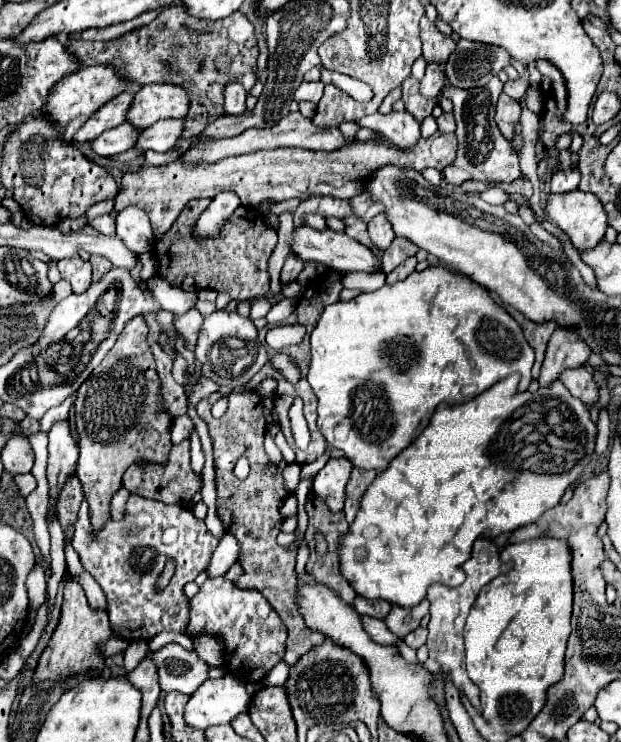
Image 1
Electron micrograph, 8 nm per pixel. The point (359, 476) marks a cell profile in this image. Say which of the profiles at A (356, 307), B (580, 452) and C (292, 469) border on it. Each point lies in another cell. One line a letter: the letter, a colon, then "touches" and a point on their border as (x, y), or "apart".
A: touches (366, 469)
B: touches (362, 496)
C: apart

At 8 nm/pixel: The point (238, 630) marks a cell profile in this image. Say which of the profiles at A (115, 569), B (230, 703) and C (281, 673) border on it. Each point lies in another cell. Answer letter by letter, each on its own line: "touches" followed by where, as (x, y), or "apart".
A: touches (189, 612)
B: touches (237, 677)
C: touches (271, 669)

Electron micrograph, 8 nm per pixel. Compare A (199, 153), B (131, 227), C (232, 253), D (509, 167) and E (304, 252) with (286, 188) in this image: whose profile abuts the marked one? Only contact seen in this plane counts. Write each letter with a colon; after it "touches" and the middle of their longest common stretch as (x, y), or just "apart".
A: touches (267, 149)
B: touches (146, 215)
C: touches (180, 212)
D: touches (455, 153)
E: apart

